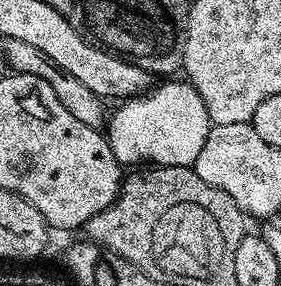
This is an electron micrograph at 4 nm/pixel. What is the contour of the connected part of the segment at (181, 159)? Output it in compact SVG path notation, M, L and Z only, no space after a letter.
M162 81L159 85L151 86L150 90L141 94L133 96L125 101L119 102L118 107L114 111L114 116L109 116L108 127L110 123L110 131L108 130L108 138L110 141L110 148L116 157L116 161L123 165L157 165L160 167L193 167L196 157L200 157L200 149L204 149L204 141L208 137L211 129L210 118L208 117L208 109L204 109L204 101L200 101L200 93L196 93L196 89L189 81L181 81L182 83L170 83L174 81Z

